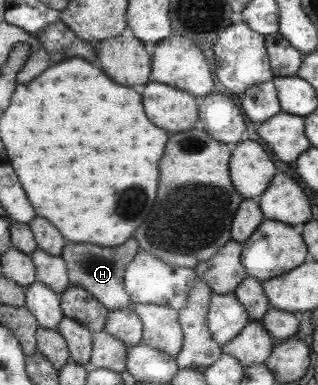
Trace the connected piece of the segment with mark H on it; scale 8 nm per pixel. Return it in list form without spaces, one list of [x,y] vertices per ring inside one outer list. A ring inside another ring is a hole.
[[[130,238],[120,246],[106,246],[106,248],[98,245],[89,245],[88,248],[84,248],[84,246],[87,245],[65,241],[64,247],[62,247],[60,256],[66,267],[70,286],[82,287],[108,311],[130,308],[130,296],[126,294],[123,284],[124,269],[126,269],[128,262],[134,258],[138,244]],[[88,250],[90,250],[90,254],[88,254]]]

